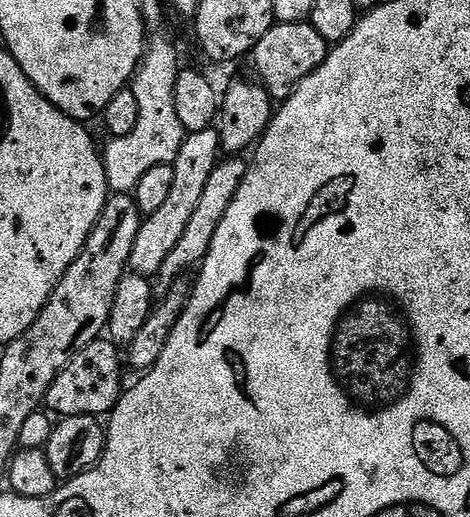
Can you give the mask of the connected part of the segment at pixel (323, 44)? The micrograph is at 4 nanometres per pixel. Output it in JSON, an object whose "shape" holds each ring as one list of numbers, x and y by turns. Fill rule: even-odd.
{"shape":[[310,21,306,22,276,22,257,40,257,44,245,56,245,63,251,70,255,70,254,77,260,86,265,87,267,95,276,103,282,104,287,97,327,58,329,44,317,28,313,28]]}

